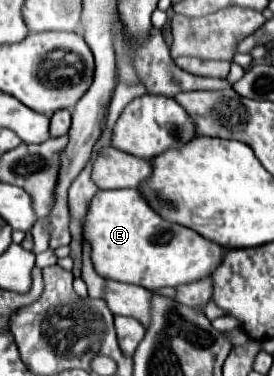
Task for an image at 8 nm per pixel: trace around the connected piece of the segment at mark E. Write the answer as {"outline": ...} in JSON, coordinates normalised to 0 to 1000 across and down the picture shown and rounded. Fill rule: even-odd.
{"outline":[[[365,505],[328,537],[307,622],[336,649],[343,713],[372,739],[496,755],[533,771],[759,739],[818,691],[803,649],[584,580],[511,505]]]}

